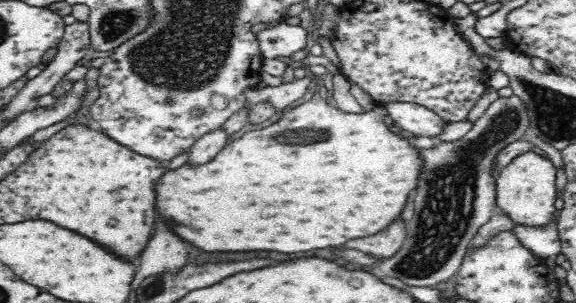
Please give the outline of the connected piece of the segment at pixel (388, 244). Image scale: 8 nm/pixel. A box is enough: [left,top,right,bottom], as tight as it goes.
[346,219,406,262]

